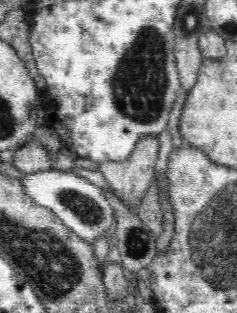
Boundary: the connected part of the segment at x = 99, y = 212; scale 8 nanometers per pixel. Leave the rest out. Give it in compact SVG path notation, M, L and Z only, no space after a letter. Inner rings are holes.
M52 168L47 171L23 175L22 186L25 186L26 194L29 194L36 204L49 208L68 228L73 229L74 233L89 241L89 244L94 245L100 236L108 238L110 228L117 223L114 209L108 203L104 192L73 172Z

